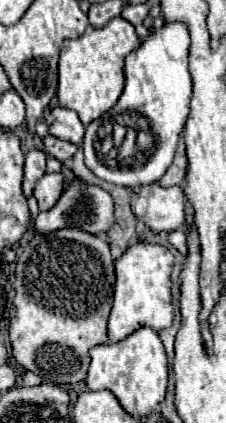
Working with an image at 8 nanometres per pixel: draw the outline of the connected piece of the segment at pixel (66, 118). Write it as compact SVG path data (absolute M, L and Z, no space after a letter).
M64 107L52 109L48 115L48 127L50 127L50 135L70 141L74 145L82 145L84 125L74 111L64 109Z

